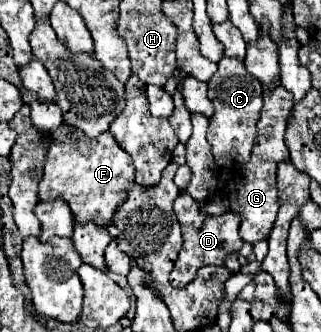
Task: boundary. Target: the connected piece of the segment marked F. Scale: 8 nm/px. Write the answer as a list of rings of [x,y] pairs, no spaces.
[[[63,124],[51,136],[43,178],[39,182],[39,200],[65,200],[79,222],[105,226],[113,220],[115,208],[125,200],[127,184],[131,184],[133,178],[135,168],[131,156],[119,148],[109,132],[87,138],[83,132],[75,132],[75,128]]]

